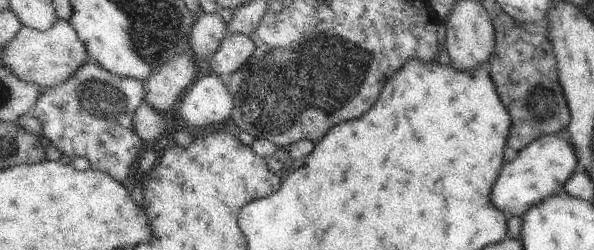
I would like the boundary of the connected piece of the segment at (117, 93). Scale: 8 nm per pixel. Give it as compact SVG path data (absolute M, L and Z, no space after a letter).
M89 59L84 61L84 64L81 64L62 84L40 89L40 96L27 115L41 122L40 137L46 144L57 148L62 156L66 154L72 159L75 156L85 156L89 160L90 169L104 171L122 184L132 172L137 172L138 160L149 148L136 136L132 122L136 109L143 101L143 88L141 80L112 74Z

